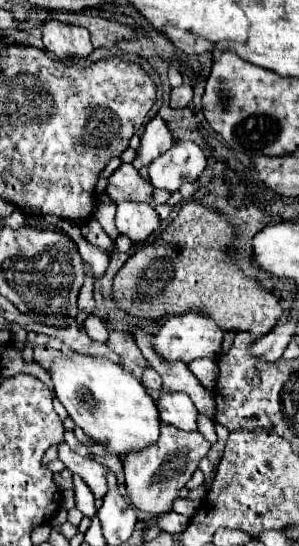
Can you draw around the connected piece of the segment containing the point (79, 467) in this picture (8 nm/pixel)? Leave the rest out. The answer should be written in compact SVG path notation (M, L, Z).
M65 442L59 444L59 460L65 464L67 470L71 470L73 474L77 474L77 476L81 476L85 480L85 484L93 490L95 498L105 496L105 492L107 492L105 474L109 474L109 470L105 466L101 466L93 458L77 456Z

